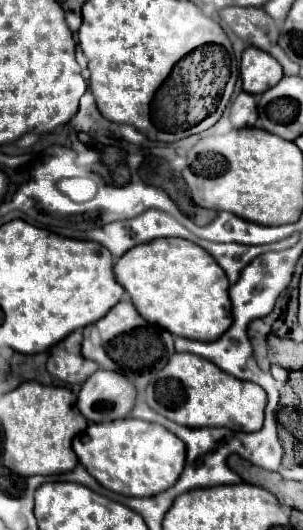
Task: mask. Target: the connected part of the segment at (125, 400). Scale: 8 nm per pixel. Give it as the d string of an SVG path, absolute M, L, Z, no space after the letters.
M97 370L85 380L77 398L77 408L89 422L109 422L129 416L133 398L135 388L125 376Z

